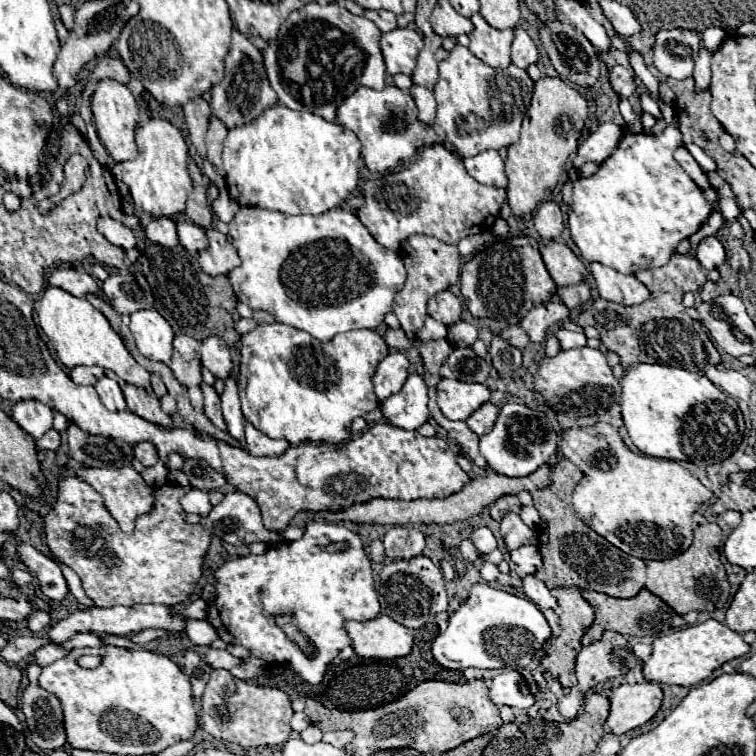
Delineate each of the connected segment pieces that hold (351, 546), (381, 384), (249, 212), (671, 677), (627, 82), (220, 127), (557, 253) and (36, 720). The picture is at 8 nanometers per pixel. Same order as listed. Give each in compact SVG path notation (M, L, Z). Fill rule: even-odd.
M312 521L308 523L304 537L298 541L284 541L284 543L274 543L268 547L264 555L246 555L238 557L232 561L226 561L218 571L216 571L216 599L214 603L208 605L208 621L222 631L222 637L228 633L234 639L224 639L226 643L236 643L244 645L252 651L252 655L268 661L268 663L288 663L292 669L308 683L316 685L324 679L326 667L330 661L346 647L346 641L350 641L344 623L354 619L354 621L368 621L374 619L380 613L380 603L378 603L378 593L374 591L374 581L372 581L372 569L370 569L370 559L364 553L362 541L356 533L348 531L342 525L336 523L318 523ZM330 543L346 543L344 551L328 553L322 551ZM278 593L284 595L284 615L270 615L264 609L264 595ZM294 623L298 631L302 631L308 641L314 645L314 655L306 655L294 641L290 641L284 633L284 625Z
M390 353L386 355L374 371L372 383L374 383L374 393L380 401L384 401L388 395L394 395L396 391L400 391L400 387L404 385L408 377L408 369L410 362L406 355L402 353Z
M242 207L228 227L228 239L242 259L242 265L228 273L238 301L252 309L268 311L276 321L308 331L322 343L336 333L376 329L384 321L384 315L392 311L394 295L406 281L402 257L396 251L382 247L366 231L354 211L344 207L328 209L322 215L284 215L260 207Z
M708 619L704 623L680 629L672 635L664 635L654 639L654 651L650 659L644 663L644 677L652 683L666 683L666 685L682 685L682 687L694 687L702 681L706 681L714 669L718 669L722 663L744 657L750 651L750 645L742 639L740 633L728 629L724 623Z
M614 65L612 67L612 71L610 71L610 85L612 85L612 89L618 95L624 95L624 97L630 97L636 91L636 83L634 83L632 73L626 67L622 67L622 65Z
M216 117L210 119L208 125L208 133L206 133L206 147L208 147L208 161L214 165L214 171L218 175L224 177L224 169L222 169L222 143L228 135L228 129L224 127L224 123L220 123Z
M550 241L548 245L540 247L540 253L542 253L542 259L546 263L546 269L548 269L550 277L554 279L554 283L558 287L580 283L590 275L584 261L578 259L572 253L572 249L564 243Z
M30 663L26 669L30 685L22 695L22 713L26 715L26 725L30 729L32 741L44 751L54 751L66 745L60 701L42 687L36 687L38 675L40 665Z

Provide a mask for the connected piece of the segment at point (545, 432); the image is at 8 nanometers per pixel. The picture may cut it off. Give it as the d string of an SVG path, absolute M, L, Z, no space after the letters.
M506 403L496 419L494 429L480 437L480 453L486 457L488 467L506 477L526 477L540 465L548 463L558 449L558 435L548 423L542 411L534 411L526 405Z

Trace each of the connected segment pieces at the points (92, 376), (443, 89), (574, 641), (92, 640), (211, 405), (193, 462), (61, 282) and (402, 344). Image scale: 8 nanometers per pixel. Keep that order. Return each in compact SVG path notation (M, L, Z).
M74 367L70 371L70 377L74 383L78 385L94 385L98 379L105 375L104 369L101 367Z
M458 43L450 51L448 59L440 61L438 67L440 67L440 77L438 77L438 83L434 85L434 97L438 103L438 111L436 111L436 119L432 123L432 129L444 141L452 143L454 149L462 157L472 157L472 155L478 155L488 149L508 147L518 139L520 123L530 107L530 97L534 91L534 81L528 77L528 73L524 69L518 69L516 65L510 65L504 71L492 69L490 65L480 61L474 53L470 53L468 47L462 47Z
M578 587L554 589L552 595L556 597L556 601L558 601L558 605L560 605L560 627L562 627L562 633L560 633L554 641L550 641L550 647L548 647L548 653L546 653L544 659L542 659L542 665L544 665L544 669L546 669L552 677L556 677L556 679L562 683L562 687L572 687L572 685L576 683L576 677L574 677L576 655L578 655L580 649L582 649L580 639L582 639L584 631L586 631L586 629L592 625L592 621L594 621L594 609L592 609L592 605L582 597L582 593L580 593Z
M76 633L72 635L70 639L66 639L64 643L58 643L62 649L76 649L76 647L100 647L104 645L102 639L98 635L92 635L92 633Z
M202 383L200 389L204 393L204 413L206 413L206 417L212 421L214 427L218 427L220 431L226 431L226 423L224 423L224 417L222 417L222 411L220 411L218 393L214 391L214 387L210 387L206 383Z
M186 459L182 471L188 475L190 485L196 489L212 491L212 489L222 489L226 485L226 477L200 459Z
M68 267L68 269L54 269L52 275L50 275L50 285L60 287L60 289L64 289L64 291L72 293L74 297L80 297L80 299L86 297L88 293L92 293L92 295L100 293L98 283L88 273L76 271L72 267Z
M386 329L386 343L390 349L398 349L398 351L406 351L412 347L414 341L410 341L404 331L400 329Z

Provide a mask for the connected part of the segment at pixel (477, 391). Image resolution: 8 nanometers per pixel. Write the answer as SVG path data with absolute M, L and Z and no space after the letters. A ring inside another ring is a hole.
M442 379L438 383L438 407L452 421L466 421L482 403L490 399L490 389L482 383Z

